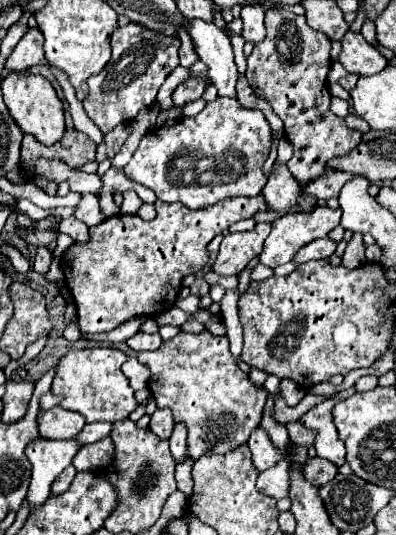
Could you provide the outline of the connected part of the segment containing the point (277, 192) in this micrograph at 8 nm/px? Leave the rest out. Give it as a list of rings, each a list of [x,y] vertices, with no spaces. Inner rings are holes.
[[[276,168],[272,170],[266,186],[264,186],[264,198],[268,204],[268,210],[272,212],[286,212],[298,206],[298,198],[302,194],[302,186],[288,174],[288,170]]]

